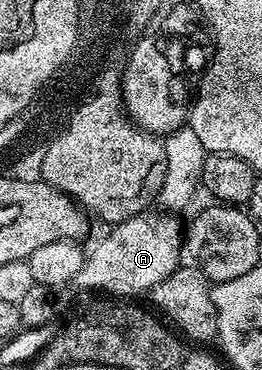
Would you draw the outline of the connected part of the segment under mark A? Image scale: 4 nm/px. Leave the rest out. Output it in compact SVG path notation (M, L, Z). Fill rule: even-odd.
M160 212L154 218L138 216L114 225L113 230L97 247L88 251L85 262L79 268L75 282L85 290L116 292L121 286L132 286L136 292L156 291L171 272L183 262L183 222L169 212Z

